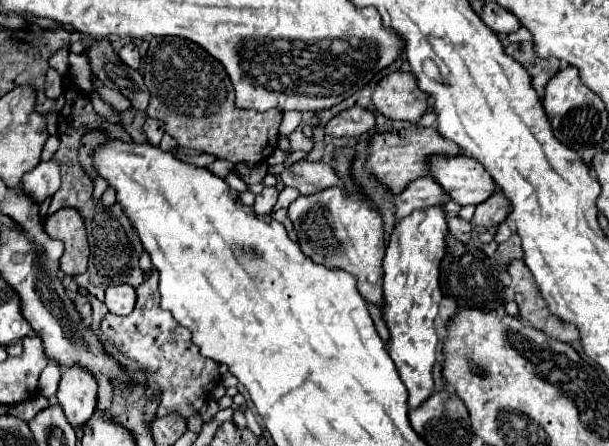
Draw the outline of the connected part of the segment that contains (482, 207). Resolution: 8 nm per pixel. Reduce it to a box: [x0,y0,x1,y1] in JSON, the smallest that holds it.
[473,188,507,228]

